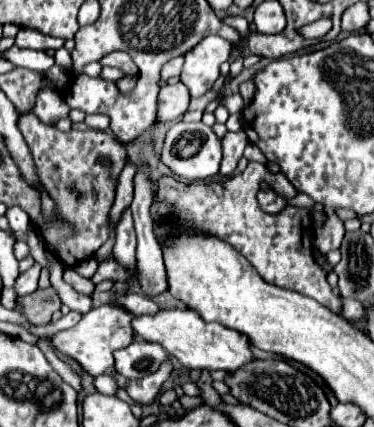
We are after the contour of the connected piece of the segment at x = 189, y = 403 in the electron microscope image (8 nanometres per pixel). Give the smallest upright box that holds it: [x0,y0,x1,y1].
[175,386,204,409]

